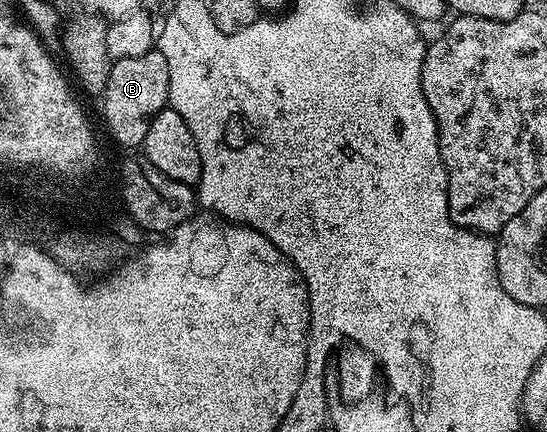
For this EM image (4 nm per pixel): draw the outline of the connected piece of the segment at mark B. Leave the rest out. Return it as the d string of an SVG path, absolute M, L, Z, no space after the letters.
M160 52L115 58L102 94L104 121L108 124L113 139L120 145L143 146L146 131L150 131L154 115L161 113L168 105L169 91L170 71L166 67L166 59Z

